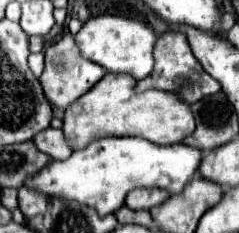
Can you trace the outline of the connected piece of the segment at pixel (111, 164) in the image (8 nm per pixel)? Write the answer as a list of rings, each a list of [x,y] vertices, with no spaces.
[[[102,137],[94,139],[88,147],[74,151],[66,161],[52,161],[52,167],[40,175],[40,179],[32,179],[32,183],[26,183],[28,187],[36,187],[38,191],[44,191],[46,195],[60,195],[62,199],[76,199],[78,203],[86,203],[88,207],[94,207],[100,215],[114,213],[124,205],[124,199],[128,191],[136,187],[160,187],[168,191],[170,195],[178,195],[184,191],[186,183],[196,175],[202,161],[202,151],[196,147],[188,147],[184,143],[176,145],[156,145],[140,137]]]

